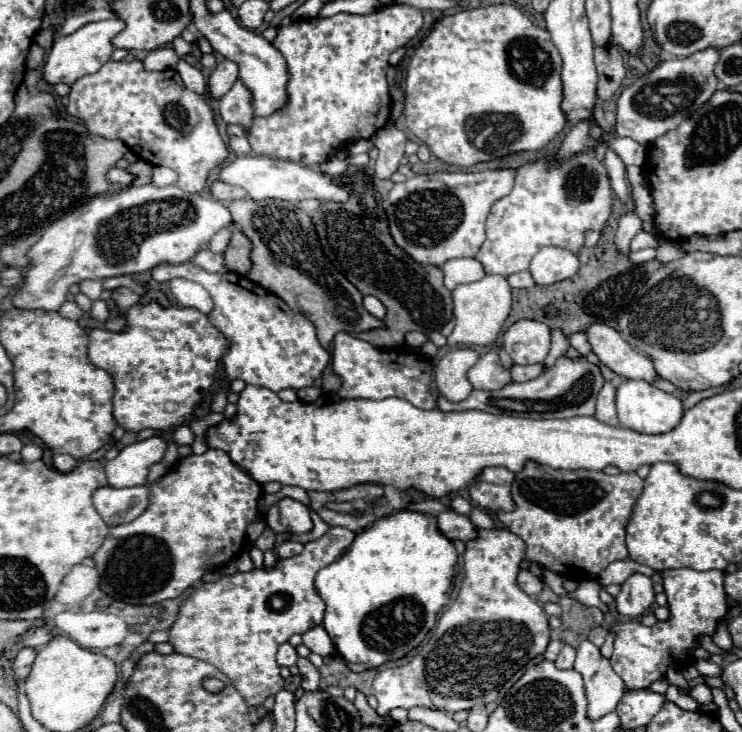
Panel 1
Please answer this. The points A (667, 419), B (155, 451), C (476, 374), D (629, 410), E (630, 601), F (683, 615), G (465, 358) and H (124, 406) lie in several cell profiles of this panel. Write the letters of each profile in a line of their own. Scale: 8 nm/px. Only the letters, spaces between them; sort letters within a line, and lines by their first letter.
A D
B
C
E
F
G
H

